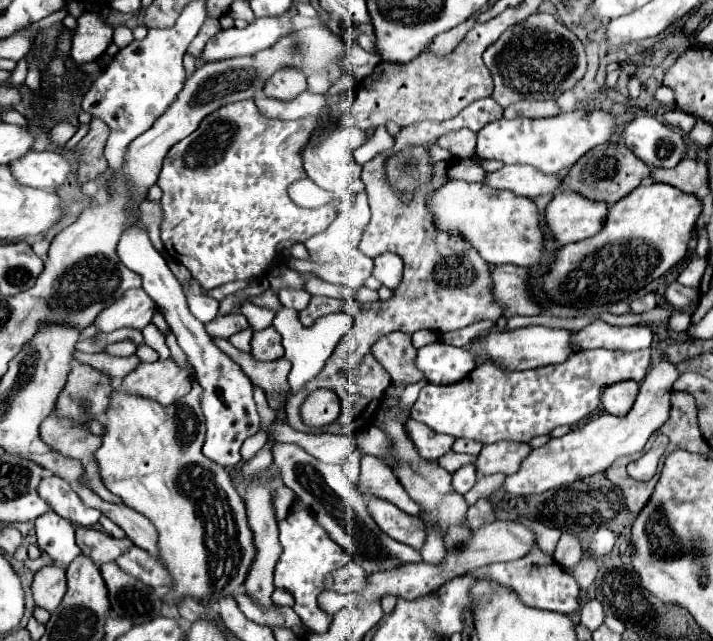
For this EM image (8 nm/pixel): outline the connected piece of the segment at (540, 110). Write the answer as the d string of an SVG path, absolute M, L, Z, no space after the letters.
M547 99L547 101L519 101L519 103L513 103L505 109L505 117L507 119L513 119L513 117L551 117L551 115L557 115L559 113L559 107L553 99Z

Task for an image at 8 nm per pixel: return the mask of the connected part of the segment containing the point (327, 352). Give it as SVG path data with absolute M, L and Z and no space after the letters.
M281 309L277 311L273 319L273 327L281 333L283 337L283 347L285 347L285 357L291 361L291 373L289 373L289 393L299 393L305 389L309 381L313 381L321 369L325 367L325 361L331 357L335 351L339 339L351 329L351 315L347 313L331 313L315 321L313 327L303 327L299 323L299 315L295 309Z

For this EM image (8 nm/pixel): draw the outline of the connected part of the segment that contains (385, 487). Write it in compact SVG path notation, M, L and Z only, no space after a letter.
M363 455L357 487L359 487L359 493L363 493L365 497L379 495L379 499L387 499L389 503L395 503L401 511L409 515L419 513L417 503L407 495L407 491L403 489L399 479L393 475L393 471L373 455Z

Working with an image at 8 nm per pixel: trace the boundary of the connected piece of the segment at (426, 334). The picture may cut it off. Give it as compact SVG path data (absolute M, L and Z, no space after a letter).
M421 330L412 335L412 344L416 349L431 344L437 341L438 335L436 332Z

